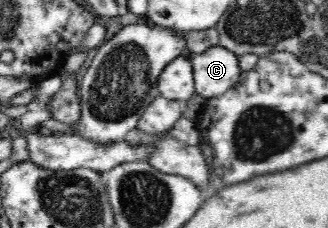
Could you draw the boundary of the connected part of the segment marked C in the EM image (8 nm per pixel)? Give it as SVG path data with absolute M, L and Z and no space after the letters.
M213 46L190 56L196 93L205 100L228 93L241 78L239 56L223 46Z

